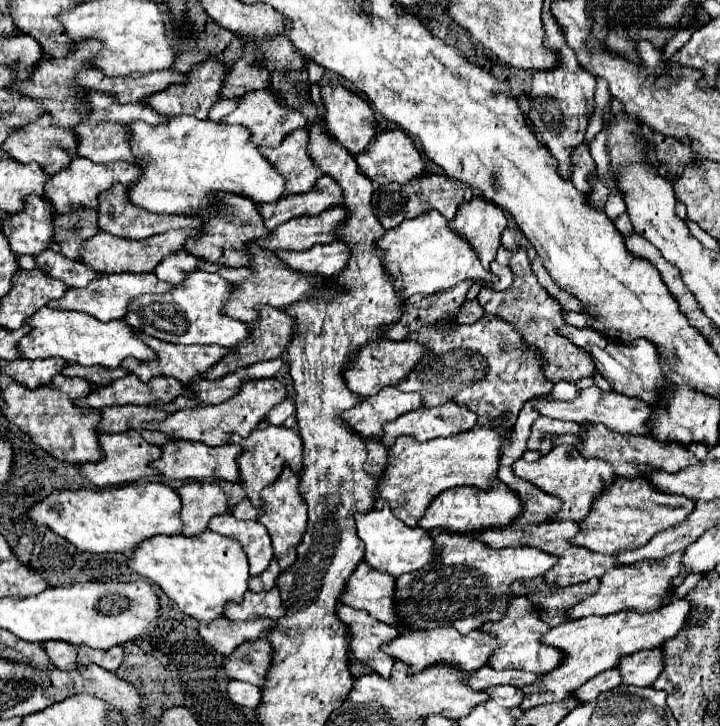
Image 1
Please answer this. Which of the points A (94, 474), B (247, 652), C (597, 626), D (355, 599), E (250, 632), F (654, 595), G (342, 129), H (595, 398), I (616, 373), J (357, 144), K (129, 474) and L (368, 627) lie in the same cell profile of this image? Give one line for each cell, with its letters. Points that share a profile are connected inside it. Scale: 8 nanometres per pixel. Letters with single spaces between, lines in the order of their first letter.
A K
B
C
D
E
F
G J
H
I
L

